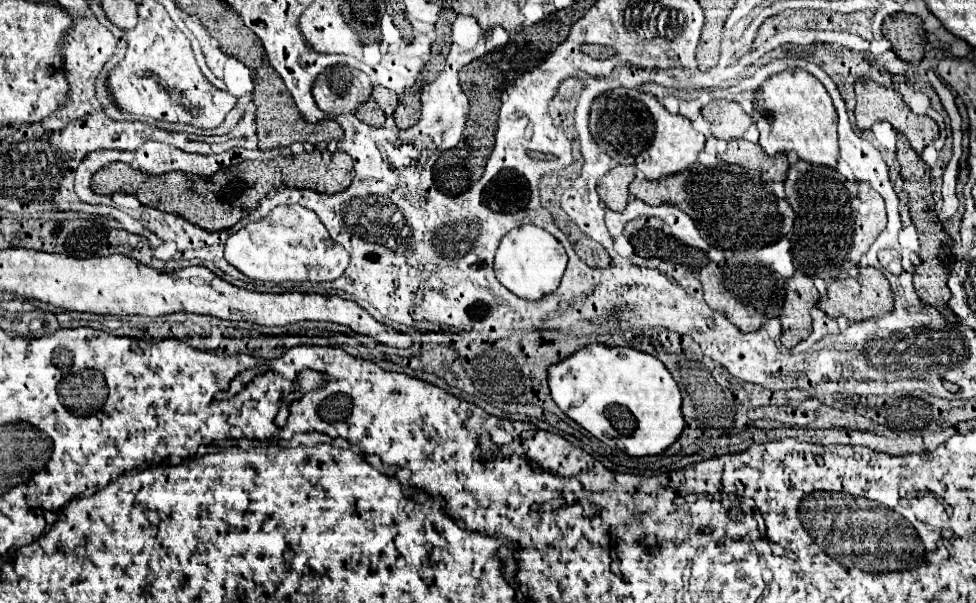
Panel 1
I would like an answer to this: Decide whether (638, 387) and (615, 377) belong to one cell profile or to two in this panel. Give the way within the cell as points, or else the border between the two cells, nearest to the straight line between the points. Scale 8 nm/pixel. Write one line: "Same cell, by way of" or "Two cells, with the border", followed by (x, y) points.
Same cell, by way of (628, 375)

